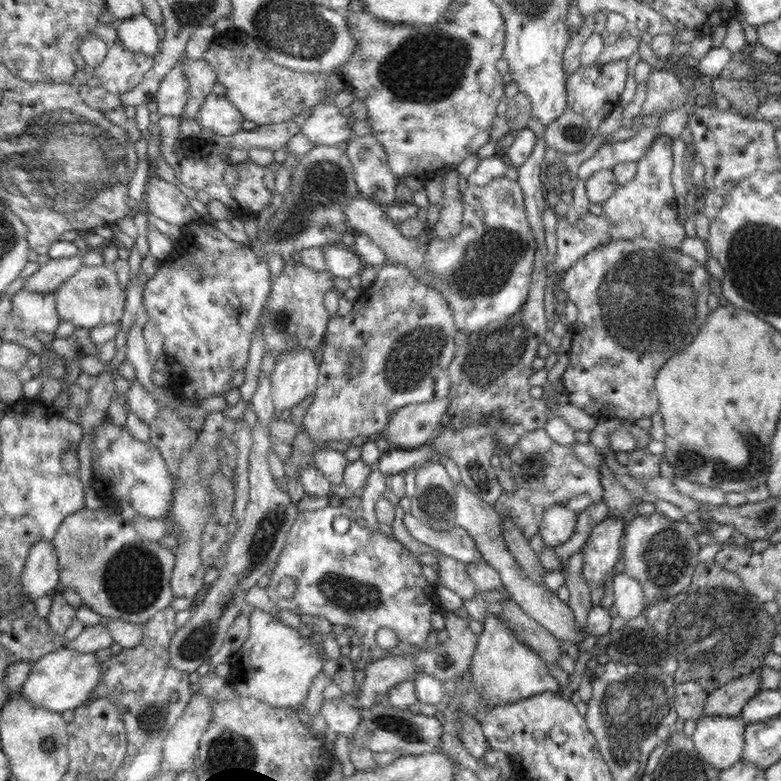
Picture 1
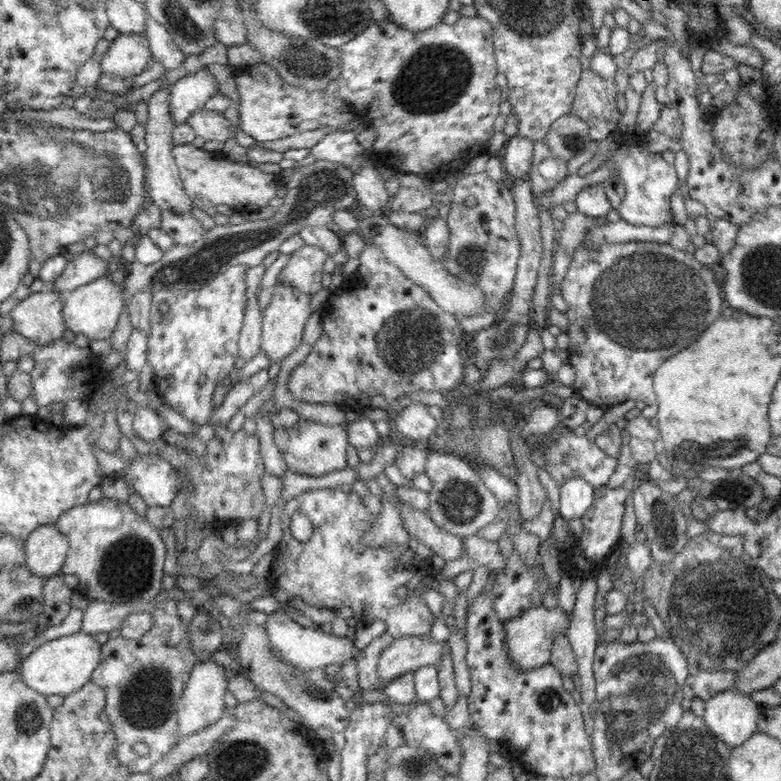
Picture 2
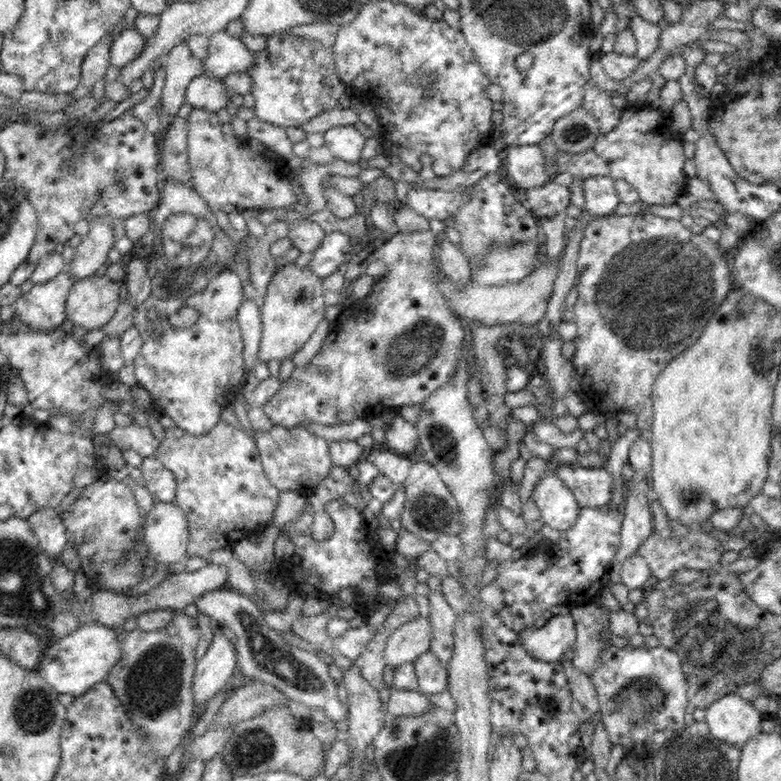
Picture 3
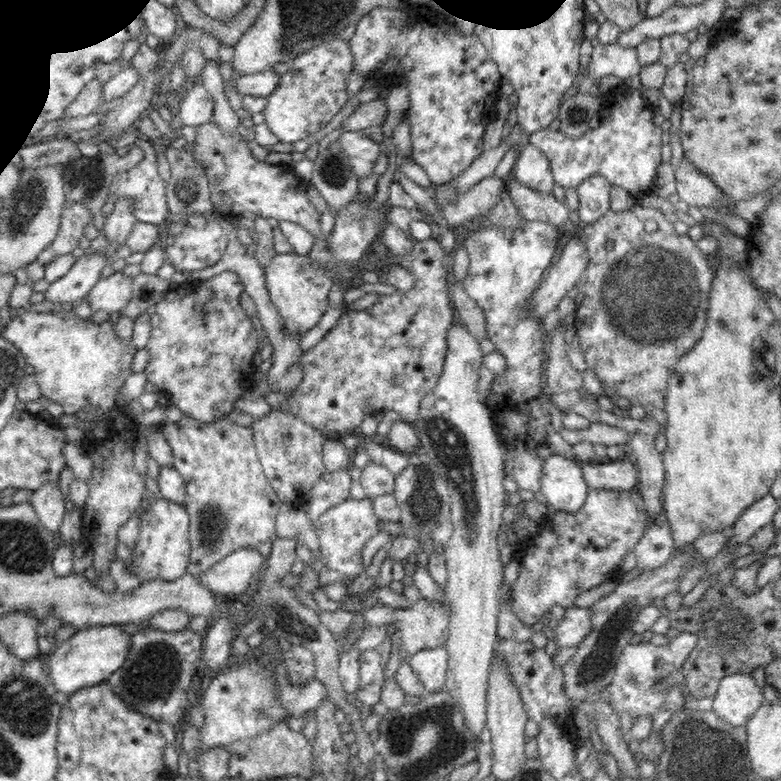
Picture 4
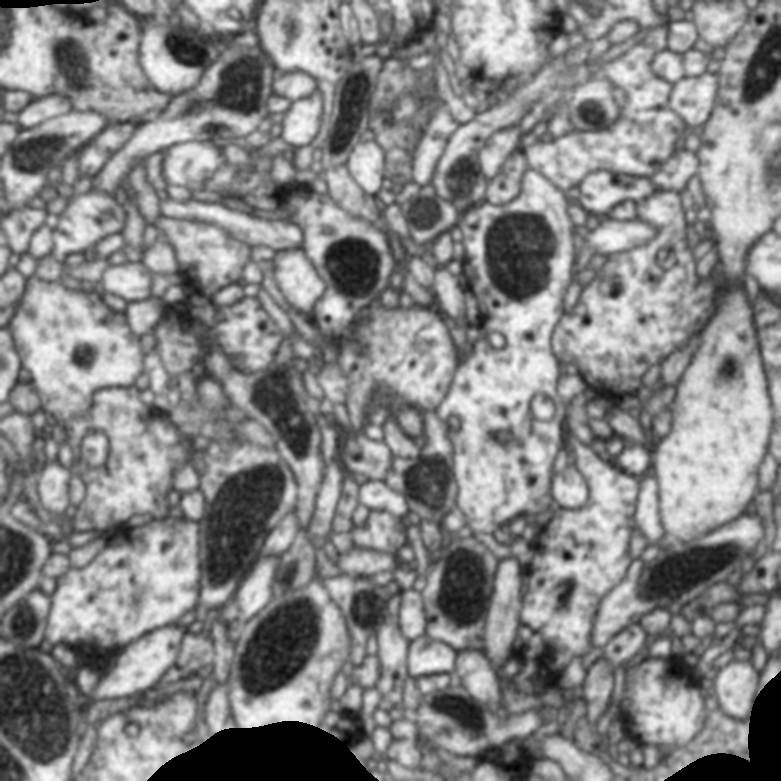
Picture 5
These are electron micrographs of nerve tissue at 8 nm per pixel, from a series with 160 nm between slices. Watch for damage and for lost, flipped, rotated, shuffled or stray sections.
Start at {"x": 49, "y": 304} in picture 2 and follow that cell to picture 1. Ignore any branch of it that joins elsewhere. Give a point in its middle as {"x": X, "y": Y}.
{"x": 32, "y": 311}

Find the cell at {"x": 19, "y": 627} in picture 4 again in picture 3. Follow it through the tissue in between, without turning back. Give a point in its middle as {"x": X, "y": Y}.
{"x": 22, "y": 646}

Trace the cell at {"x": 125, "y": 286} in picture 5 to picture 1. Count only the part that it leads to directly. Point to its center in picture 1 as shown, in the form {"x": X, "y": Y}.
{"x": 97, "y": 296}

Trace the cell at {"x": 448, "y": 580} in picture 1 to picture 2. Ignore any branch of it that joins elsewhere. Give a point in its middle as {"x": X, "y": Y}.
{"x": 419, "y": 525}

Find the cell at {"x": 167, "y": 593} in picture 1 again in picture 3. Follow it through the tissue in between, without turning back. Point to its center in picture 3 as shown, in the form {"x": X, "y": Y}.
{"x": 105, "y": 526}

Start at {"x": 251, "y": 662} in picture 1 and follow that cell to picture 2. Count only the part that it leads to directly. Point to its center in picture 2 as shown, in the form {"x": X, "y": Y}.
{"x": 303, "y": 649}

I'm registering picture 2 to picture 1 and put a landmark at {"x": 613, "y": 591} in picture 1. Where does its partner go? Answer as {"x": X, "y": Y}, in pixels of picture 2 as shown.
{"x": 619, "y": 569}

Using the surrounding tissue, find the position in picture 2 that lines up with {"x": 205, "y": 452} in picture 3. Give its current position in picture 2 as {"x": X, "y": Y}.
{"x": 210, "y": 445}

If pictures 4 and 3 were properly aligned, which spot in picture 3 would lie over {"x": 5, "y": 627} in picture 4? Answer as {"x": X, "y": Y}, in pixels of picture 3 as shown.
{"x": 12, "y": 629}

